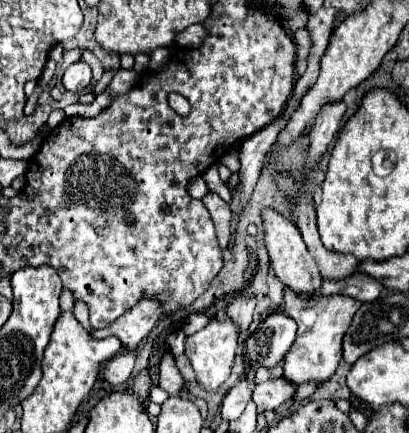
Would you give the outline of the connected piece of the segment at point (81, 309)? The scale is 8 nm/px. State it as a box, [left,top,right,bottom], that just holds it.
[74,300,92,330]

